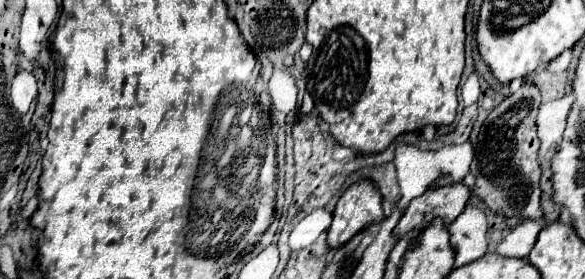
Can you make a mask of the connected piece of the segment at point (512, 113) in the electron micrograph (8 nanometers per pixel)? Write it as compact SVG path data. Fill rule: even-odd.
M523 84L517 92L509 94L481 126L475 160L471 164L471 174L475 176L473 192L493 210L505 210L507 216L519 218L541 218L539 206L539 176L541 168L537 164L539 138L535 128L535 116L541 104L541 94L533 84Z

